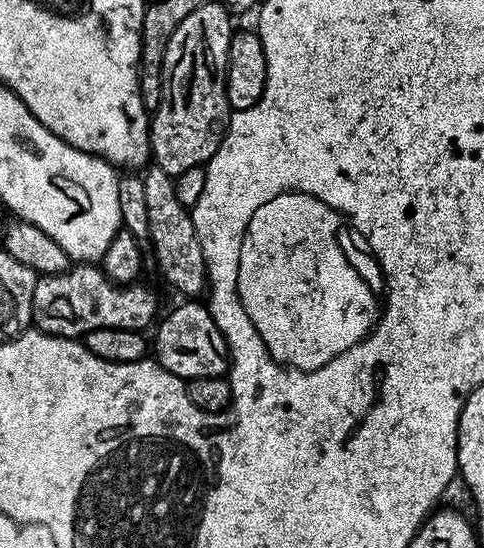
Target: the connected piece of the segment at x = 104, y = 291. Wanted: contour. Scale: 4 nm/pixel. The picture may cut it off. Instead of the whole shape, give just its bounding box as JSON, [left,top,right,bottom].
[31,265,159,339]

